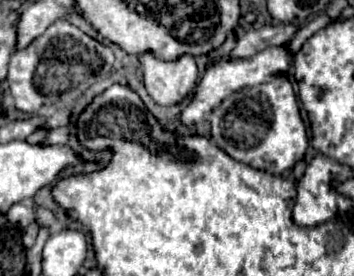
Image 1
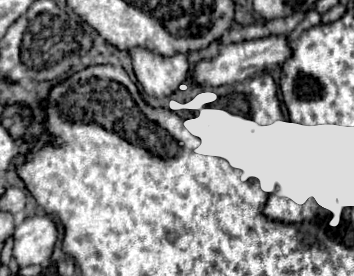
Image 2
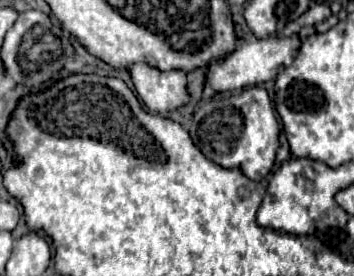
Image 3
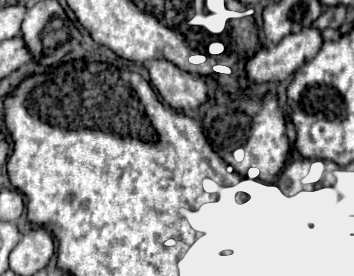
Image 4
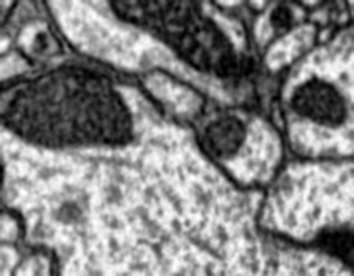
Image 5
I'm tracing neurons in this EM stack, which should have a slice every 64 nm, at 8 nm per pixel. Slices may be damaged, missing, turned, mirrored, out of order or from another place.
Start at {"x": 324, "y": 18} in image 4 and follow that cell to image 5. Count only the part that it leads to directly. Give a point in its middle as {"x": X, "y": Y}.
{"x": 320, "y": 16}

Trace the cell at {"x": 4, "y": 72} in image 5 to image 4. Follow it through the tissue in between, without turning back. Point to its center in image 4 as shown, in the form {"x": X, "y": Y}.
{"x": 7, "y": 56}

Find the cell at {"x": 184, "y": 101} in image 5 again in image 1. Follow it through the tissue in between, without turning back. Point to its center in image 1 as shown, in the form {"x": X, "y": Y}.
{"x": 167, "y": 82}

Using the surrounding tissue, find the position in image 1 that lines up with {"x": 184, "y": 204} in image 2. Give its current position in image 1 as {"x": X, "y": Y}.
{"x": 207, "y": 213}

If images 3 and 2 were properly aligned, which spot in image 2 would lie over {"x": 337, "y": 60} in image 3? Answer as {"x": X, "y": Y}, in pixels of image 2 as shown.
{"x": 343, "y": 52}

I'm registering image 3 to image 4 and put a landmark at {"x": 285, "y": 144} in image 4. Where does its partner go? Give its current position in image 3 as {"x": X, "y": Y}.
{"x": 274, "y": 143}

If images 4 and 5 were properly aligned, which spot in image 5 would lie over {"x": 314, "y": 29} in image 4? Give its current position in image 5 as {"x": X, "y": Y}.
{"x": 301, "y": 28}

